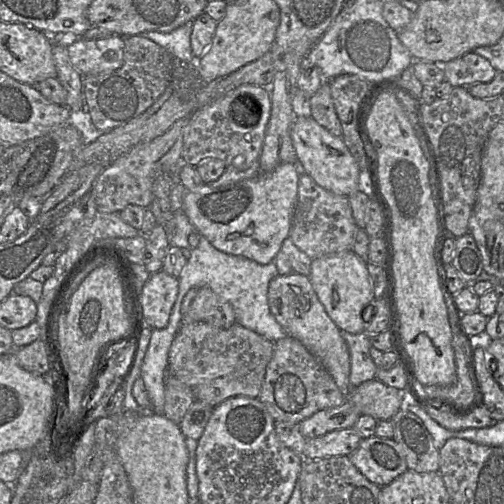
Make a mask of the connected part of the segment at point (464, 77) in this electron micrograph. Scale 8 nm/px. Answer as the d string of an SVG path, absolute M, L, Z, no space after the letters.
M468 52L457 59L444 63L441 69L444 71L445 81L453 87L489 83L497 73L487 59L474 52Z

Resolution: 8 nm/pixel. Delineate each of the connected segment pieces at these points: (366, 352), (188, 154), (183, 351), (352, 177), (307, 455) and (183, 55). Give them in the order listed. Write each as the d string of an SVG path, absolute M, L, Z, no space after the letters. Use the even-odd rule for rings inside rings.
M341 331L351 360L350 387L355 388L365 381L375 379L380 369L370 355L372 347L368 333L351 334Z
M245 84L241 85L213 103L195 110L190 115L190 122L184 132L184 143L181 152L183 164L196 167L208 159L218 159L225 163L227 169L244 171L259 160L268 122L271 115L271 97L268 87ZM247 100L256 101L256 109Z
M182 319L168 353L167 376L173 376L188 386L195 400L204 401L214 408L224 400L235 396L258 398L267 365L274 353L274 343L238 323L228 329L220 329L207 322L183 322Z
M296 117L291 126L291 139L296 152L296 164L325 190L349 196L360 190L361 169L341 137L332 135L312 117Z
M354 427L335 430L320 437L307 438L301 456L304 460L349 456L359 447L362 440L362 436Z
M186 23L170 32L149 31L140 35L163 47L175 61L188 63L197 59L194 58L190 44L192 24Z

